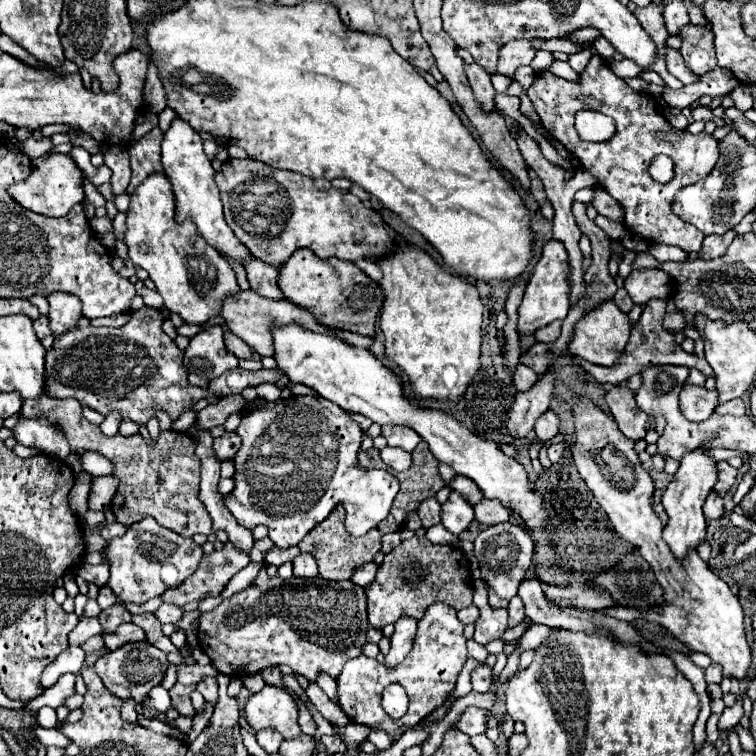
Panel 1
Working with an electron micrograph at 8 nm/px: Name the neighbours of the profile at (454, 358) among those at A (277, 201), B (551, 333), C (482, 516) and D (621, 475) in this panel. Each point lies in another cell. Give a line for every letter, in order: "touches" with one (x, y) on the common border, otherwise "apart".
A: touches (389, 255)
B: apart
C: apart
D: apart

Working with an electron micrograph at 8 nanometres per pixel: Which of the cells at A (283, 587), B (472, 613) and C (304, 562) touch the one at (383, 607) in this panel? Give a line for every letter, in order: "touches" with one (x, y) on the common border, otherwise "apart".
A: touches (366, 607)
B: touches (464, 607)
C: apart

